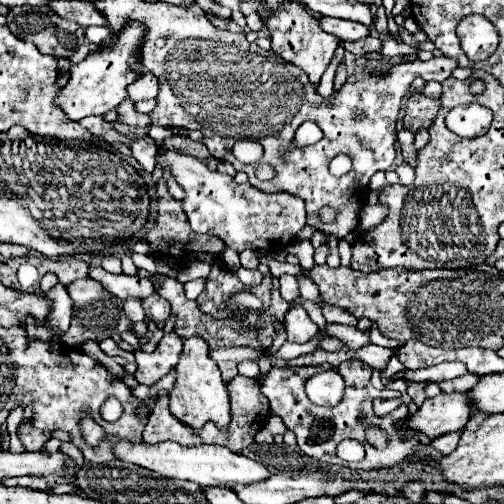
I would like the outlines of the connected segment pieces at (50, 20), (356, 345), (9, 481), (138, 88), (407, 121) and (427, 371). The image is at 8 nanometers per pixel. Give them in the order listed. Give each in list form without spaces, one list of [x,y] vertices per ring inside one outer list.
[[[17,6],[7,14],[7,26],[21,40],[31,40],[41,54],[51,54],[55,58],[69,58],[73,52],[85,42],[85,30],[77,22],[69,22],[57,14],[49,6]]]
[[[327,324],[325,328],[331,336],[341,338],[351,350],[359,350],[369,344],[369,330],[359,330],[357,326],[339,326],[339,324]]]
[[[21,476],[21,478],[3,478],[1,484],[5,486],[25,486],[25,488],[33,488],[33,490],[49,490],[45,478],[37,478],[37,476]]]
[[[147,72],[147,74],[143,74],[137,82],[133,82],[133,84],[127,88],[127,92],[129,92],[129,98],[131,98],[133,102],[147,100],[147,98],[155,98],[157,92],[159,92],[159,82],[157,82],[157,78],[155,78],[151,72]]]
[[[413,92],[411,98],[407,100],[403,126],[411,132],[417,132],[419,128],[429,128],[433,118],[437,116],[437,110],[439,110],[439,100],[431,100],[419,92]]]
[[[443,362],[437,366],[429,366],[429,368],[421,368],[421,370],[403,370],[397,372],[393,378],[407,378],[413,382],[443,382],[443,380],[451,380],[457,378],[461,374],[465,374],[467,368],[461,362]]]

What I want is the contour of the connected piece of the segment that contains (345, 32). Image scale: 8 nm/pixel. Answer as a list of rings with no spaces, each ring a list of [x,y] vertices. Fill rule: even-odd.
[[[321,18],[321,28],[325,28],[325,32],[331,32],[333,36],[341,38],[341,40],[349,40],[349,42],[357,42],[369,36],[369,30],[361,24],[353,24],[341,18]]]

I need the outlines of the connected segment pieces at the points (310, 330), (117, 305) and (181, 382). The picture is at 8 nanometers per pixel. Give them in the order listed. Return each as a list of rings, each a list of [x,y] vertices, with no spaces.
[[[291,302],[291,308],[285,314],[283,324],[285,324],[285,330],[287,330],[289,342],[301,342],[303,344],[319,332],[317,324],[311,322],[311,318],[307,316],[307,310],[297,302]]]
[[[87,276],[87,278],[71,282],[67,286],[67,290],[69,290],[69,296],[73,298],[73,318],[71,318],[69,330],[61,336],[61,340],[65,344],[69,344],[71,348],[75,348],[77,344],[81,344],[85,340],[101,342],[105,338],[111,338],[115,334],[123,334],[123,332],[133,332],[139,338],[147,336],[147,324],[145,322],[139,322],[139,324],[129,322],[123,314],[123,302],[119,298],[115,298],[113,294],[109,294],[105,288],[101,288],[101,284],[97,284],[97,280]]]
[[[191,336],[185,340],[185,346],[183,346],[183,352],[181,352],[181,360],[179,364],[175,366],[175,372],[177,372],[177,382],[175,382],[175,388],[173,390],[201,390],[199,398],[197,400],[191,400],[189,402],[175,402],[171,400],[171,412],[185,424],[193,426],[193,428],[201,428],[205,422],[215,422],[219,428],[227,428],[229,424],[229,396],[227,396],[227,388],[223,384],[223,378],[221,378],[221,372],[215,364],[215,360],[209,356],[209,346],[205,344],[205,340],[201,336]]]

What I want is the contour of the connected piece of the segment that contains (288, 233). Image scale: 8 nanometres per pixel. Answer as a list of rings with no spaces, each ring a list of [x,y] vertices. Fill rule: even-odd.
[[[173,150],[157,156],[157,164],[171,168],[171,174],[185,190],[183,210],[189,218],[191,228],[199,234],[221,238],[225,246],[233,248],[235,252],[243,252],[247,248],[259,252],[279,250],[291,244],[297,232],[305,226],[305,202],[299,196],[293,196],[289,192],[265,194],[259,188],[253,188],[249,182],[237,184],[227,174],[211,172],[201,160]]]

